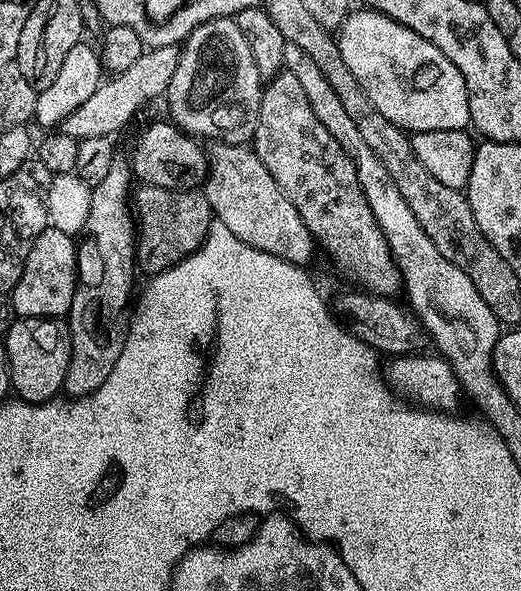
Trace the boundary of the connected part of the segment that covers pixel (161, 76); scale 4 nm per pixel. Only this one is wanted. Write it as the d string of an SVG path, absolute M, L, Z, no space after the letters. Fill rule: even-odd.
M162 46L161 48L148 48L138 58L138 62L133 62L128 69L109 75L90 94L90 99L82 102L70 118L66 118L62 125L63 135L75 140L85 140L86 138L102 138L103 136L115 137L116 132L120 132L127 126L132 115L139 110L143 104L148 104L151 100L156 100L167 93L170 86L170 78L178 66L180 48L177 46Z

